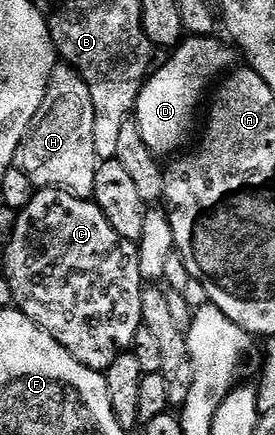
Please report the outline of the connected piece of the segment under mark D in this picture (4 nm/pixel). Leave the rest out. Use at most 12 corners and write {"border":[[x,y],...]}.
{"border":[[213,37],[182,40],[142,84],[139,135],[158,159],[184,143],[230,68]]}

